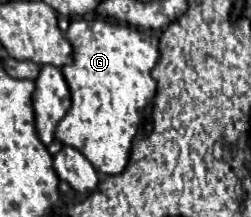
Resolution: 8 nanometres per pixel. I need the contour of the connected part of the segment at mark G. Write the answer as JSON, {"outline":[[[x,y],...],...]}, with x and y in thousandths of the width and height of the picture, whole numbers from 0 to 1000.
{"outline":[[[287,88],[255,161],[295,226],[295,281],[247,309],[279,401],[287,493],[239,548],[223,641],[311,687],[382,788],[462,806],[494,788],[566,521],[622,438],[622,373],[598,355],[598,327],[629,281],[629,226],[542,124],[414,88]]]}

